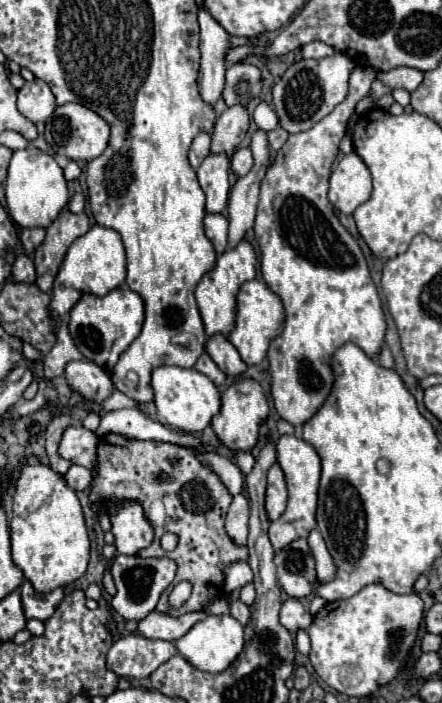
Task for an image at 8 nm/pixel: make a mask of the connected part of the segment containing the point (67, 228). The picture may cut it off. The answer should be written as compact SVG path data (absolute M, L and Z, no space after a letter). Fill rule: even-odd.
M70 210L60 212L60 216L46 230L44 242L34 252L36 264L36 286L42 292L50 292L54 278L62 266L62 260L70 248L70 244L90 230L88 216L84 212L74 214Z

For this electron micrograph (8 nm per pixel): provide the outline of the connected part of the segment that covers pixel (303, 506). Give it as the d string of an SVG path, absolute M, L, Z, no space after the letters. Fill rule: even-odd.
M280 436L276 452L278 452L278 464L282 466L284 476L286 476L286 484L288 484L288 508L276 522L270 524L270 530L268 530L274 550L278 552L280 548L284 548L284 544L290 544L292 540L296 540L300 536L308 536L310 530L316 528L320 456L316 454L316 450L308 442L304 442L296 436Z

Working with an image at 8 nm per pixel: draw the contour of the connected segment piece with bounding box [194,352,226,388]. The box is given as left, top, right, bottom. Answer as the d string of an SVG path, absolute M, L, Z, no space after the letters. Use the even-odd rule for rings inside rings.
M204 352L200 358L198 358L198 362L196 362L196 366L194 366L198 372L202 372L202 374L206 374L218 388L220 386L224 386L224 382L226 382L226 376L224 376L224 372L220 372L220 368L216 368L216 364L212 362L212 358Z

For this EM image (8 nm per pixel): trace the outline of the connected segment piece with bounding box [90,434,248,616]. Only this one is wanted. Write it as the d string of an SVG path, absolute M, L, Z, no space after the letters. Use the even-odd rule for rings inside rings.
M106 434L100 438L98 444L98 464L92 480L90 500L97 506L96 502L100 500L99 513L107 514L107 502L116 498L136 500L144 506L146 512L150 512L152 504L160 500L168 516L168 520L162 526L154 528L156 532L154 542L138 556L140 558L168 556L178 564L174 584L168 590L164 590L162 598L166 598L170 590L184 580L192 584L192 596L178 610L172 610L168 606L168 600L160 600L156 606L158 612L170 616L182 616L186 612L204 610L210 602L224 596L224 580L226 580L224 570L230 562L248 560L248 548L236 544L224 530L224 518L232 502L232 496L208 466L200 464L194 458L194 454L184 446L166 444L166 442L128 440L120 434ZM158 472L166 472L174 476L174 482L158 482L156 480ZM170 516L174 516L174 526L170 524ZM166 532L174 532L178 536L178 546L172 552L160 548L160 538Z

